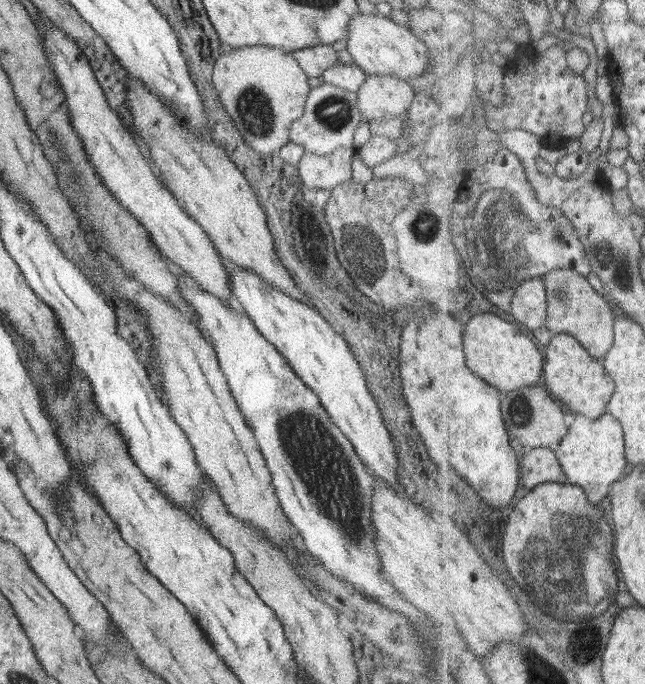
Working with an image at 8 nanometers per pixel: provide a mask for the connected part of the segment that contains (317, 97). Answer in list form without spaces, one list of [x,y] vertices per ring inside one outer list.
[[[325,82],[310,89],[302,116],[290,125],[290,138],[315,155],[328,155],[341,148],[353,148],[354,130],[360,122],[361,110],[355,90],[338,88]]]

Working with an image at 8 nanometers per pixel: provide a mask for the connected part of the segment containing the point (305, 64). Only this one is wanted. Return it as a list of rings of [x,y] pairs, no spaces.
[[[329,44],[296,50],[293,55],[300,64],[300,68],[310,78],[322,76],[326,68],[336,66],[338,63],[336,50]]]

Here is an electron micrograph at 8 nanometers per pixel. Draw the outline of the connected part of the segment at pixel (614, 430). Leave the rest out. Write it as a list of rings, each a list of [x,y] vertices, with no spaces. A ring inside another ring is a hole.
[[[606,414],[598,420],[590,416],[578,416],[570,436],[560,444],[558,456],[570,476],[570,483],[586,488],[592,502],[600,503],[609,496],[614,483],[625,480],[628,460],[627,434],[622,422],[614,414]]]

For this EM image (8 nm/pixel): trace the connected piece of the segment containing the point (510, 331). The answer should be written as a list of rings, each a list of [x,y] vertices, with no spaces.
[[[498,314],[476,316],[468,326],[466,348],[470,368],[498,388],[518,390],[530,384],[538,384],[544,378],[547,356],[544,356],[534,338],[520,330],[518,321],[510,322]]]

